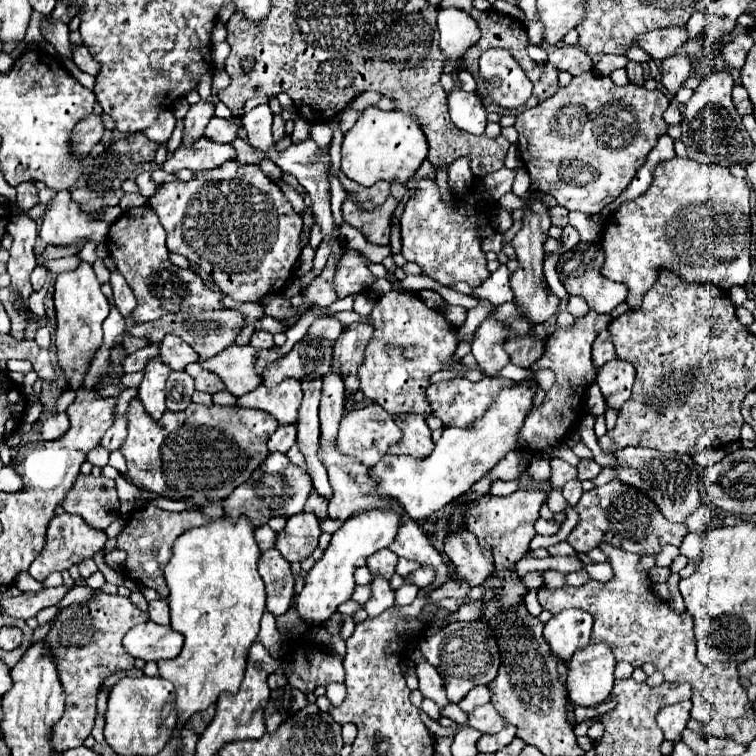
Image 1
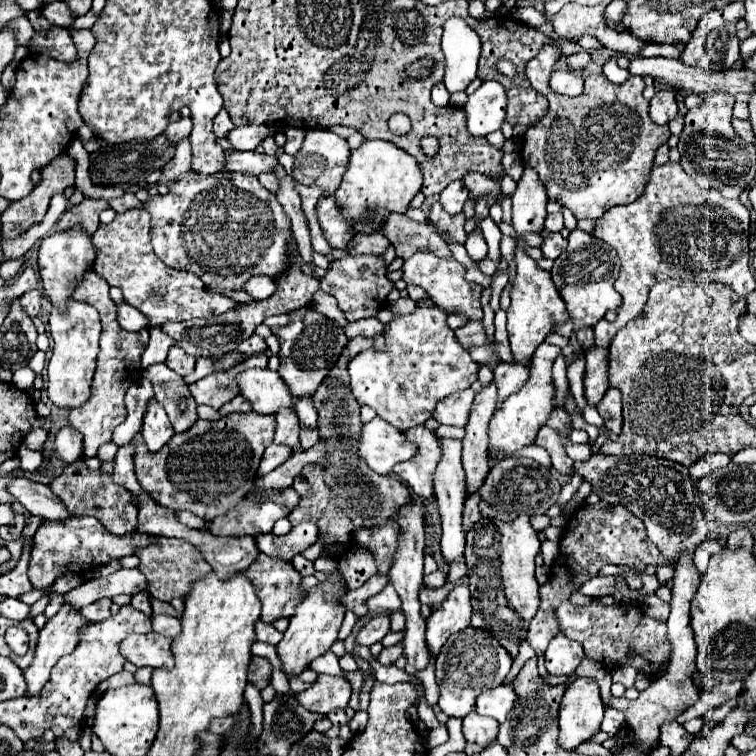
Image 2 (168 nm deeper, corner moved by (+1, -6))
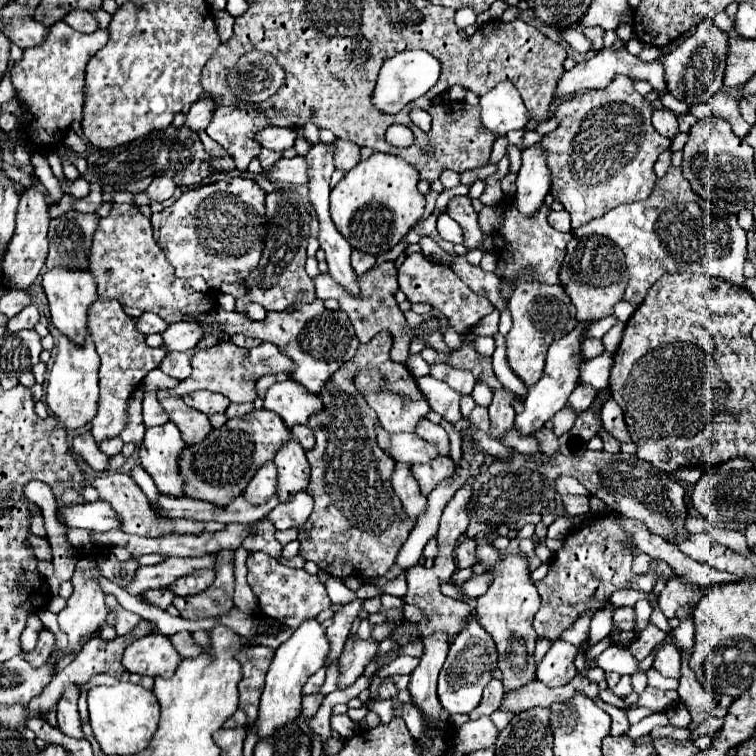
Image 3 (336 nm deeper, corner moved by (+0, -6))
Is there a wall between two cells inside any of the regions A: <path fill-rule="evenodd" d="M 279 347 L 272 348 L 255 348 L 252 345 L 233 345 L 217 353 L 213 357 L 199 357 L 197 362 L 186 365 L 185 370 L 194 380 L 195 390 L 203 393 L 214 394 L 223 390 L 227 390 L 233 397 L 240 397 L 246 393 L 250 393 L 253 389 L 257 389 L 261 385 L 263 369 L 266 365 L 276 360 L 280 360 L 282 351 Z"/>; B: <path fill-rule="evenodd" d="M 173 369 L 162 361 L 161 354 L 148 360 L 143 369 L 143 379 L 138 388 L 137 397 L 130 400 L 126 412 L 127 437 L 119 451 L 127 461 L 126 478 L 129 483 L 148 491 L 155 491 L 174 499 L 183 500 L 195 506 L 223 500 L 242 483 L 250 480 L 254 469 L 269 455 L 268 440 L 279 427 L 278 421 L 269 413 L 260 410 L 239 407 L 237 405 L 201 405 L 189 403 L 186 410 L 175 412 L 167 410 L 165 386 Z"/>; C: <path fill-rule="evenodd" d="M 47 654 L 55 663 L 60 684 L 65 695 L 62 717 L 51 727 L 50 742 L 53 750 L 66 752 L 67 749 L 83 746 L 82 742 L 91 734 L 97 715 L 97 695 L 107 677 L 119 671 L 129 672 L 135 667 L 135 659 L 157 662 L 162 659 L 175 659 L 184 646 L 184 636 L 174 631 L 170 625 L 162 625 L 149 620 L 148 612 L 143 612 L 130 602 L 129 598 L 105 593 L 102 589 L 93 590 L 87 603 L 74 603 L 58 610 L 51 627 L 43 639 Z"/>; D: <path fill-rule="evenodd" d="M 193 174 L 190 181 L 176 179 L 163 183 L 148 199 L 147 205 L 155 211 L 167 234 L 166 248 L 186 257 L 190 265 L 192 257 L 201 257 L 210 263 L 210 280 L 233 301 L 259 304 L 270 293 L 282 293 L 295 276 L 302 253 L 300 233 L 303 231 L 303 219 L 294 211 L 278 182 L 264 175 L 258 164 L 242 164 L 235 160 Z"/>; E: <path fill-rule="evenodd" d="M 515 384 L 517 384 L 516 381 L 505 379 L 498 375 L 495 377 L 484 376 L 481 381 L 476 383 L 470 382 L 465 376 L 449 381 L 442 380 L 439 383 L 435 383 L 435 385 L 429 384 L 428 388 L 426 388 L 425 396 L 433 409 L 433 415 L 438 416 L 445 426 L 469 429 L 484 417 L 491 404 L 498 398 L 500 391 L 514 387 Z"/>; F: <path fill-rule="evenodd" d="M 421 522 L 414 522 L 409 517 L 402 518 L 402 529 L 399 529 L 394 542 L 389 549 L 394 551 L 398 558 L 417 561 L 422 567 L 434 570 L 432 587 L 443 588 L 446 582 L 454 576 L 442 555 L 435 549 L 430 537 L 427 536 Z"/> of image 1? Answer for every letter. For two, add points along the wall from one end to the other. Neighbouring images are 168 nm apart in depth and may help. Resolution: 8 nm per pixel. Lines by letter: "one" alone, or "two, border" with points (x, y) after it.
A: two, border (196, 362), (213, 372), (221, 380), (225, 389)
B: two, border (137, 395), (142, 403), (142, 407), (154, 419), (167, 410)
C: two, border (148, 620), (135, 624), (122, 637), (123, 648), (134, 659)
D: one
E: one
F: one

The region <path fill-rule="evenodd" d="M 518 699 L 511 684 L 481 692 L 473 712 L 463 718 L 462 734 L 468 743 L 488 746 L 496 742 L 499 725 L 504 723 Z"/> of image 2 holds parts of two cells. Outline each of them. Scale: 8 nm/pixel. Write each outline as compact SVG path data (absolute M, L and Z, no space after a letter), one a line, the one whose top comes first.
M502 684L481 692L476 699L474 710L477 714L493 718L501 724L509 711L512 711L517 699L517 692L513 686Z
M475 710L463 718L462 734L468 743L488 746L496 742L500 723L488 716L479 715Z

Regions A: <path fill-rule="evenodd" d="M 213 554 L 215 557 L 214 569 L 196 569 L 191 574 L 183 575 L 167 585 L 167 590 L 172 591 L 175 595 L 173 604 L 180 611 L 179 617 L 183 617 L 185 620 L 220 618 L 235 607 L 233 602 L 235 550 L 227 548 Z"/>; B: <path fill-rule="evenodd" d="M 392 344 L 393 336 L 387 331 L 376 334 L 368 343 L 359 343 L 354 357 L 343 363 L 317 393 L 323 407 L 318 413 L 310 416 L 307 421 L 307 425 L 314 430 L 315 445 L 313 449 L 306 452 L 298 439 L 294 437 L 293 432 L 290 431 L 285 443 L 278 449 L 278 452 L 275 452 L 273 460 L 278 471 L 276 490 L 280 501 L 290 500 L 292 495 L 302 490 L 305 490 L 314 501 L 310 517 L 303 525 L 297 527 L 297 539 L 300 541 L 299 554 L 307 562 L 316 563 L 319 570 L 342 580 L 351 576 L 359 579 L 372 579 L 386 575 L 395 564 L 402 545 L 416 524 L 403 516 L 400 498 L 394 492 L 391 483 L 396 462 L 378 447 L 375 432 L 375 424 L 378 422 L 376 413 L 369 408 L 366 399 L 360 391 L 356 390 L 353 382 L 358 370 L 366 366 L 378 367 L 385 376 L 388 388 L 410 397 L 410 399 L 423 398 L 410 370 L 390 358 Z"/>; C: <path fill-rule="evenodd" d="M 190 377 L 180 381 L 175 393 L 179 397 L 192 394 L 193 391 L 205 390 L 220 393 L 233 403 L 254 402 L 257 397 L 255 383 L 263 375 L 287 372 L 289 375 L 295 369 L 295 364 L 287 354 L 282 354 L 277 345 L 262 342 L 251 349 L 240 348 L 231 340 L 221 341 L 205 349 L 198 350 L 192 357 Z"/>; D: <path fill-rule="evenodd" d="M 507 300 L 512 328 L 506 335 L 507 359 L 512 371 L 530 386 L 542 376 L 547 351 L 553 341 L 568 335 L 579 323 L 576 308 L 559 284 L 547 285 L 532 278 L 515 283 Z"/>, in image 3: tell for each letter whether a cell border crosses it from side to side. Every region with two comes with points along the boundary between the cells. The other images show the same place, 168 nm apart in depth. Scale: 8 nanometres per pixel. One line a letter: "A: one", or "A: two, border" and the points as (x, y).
A: two, border (214, 569), (213, 581), (207, 587), (195, 594), (175, 596)
B: two, border (306, 452), (305, 457), (309, 464), (310, 473), (305, 490)
C: one
D: one

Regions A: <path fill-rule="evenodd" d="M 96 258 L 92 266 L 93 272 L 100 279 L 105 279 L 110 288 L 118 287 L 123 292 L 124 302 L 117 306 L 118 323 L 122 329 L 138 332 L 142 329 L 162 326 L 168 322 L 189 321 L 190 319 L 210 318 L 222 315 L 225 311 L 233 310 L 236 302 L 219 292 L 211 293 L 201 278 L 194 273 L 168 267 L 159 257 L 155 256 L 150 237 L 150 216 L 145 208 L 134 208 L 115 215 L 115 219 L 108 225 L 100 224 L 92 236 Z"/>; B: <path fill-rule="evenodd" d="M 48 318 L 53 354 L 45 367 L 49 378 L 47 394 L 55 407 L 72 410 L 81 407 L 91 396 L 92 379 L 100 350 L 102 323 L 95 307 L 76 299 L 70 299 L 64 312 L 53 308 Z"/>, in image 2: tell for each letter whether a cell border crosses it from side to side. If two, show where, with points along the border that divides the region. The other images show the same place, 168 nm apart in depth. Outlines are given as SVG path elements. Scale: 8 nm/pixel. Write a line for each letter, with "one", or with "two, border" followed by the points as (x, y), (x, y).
A: two, border (124, 302), (136, 307), (144, 314), (149, 319), (151, 326)
B: one

